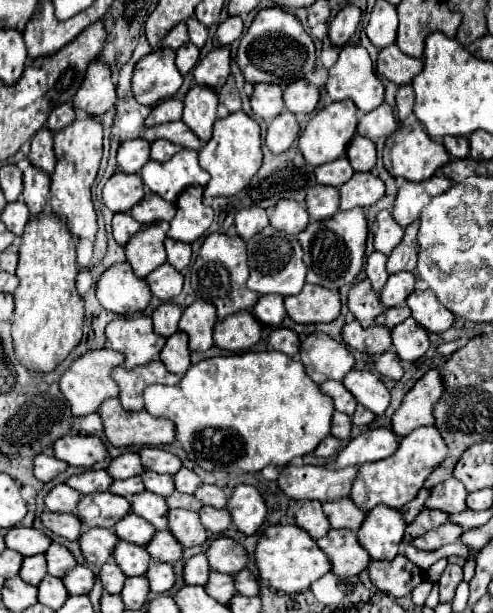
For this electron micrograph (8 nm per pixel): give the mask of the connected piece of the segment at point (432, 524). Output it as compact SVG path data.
M424 509L408 527L406 527L406 535L404 535L404 541L414 541L416 537L444 525L448 521L448 515L442 513L442 511L434 511L434 509Z

